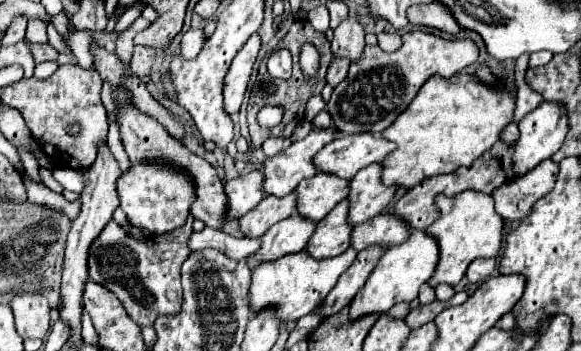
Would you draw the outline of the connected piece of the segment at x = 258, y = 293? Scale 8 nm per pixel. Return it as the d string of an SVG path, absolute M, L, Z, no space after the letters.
M351 247L347 253L341 253L339 257L329 257L327 261L315 261L305 249L297 253L283 255L275 261L259 263L253 269L253 281L251 281L251 293L249 293L249 305L251 311L257 313L263 307L277 307L281 321L297 321L303 315L311 313L335 287L341 273L349 269L349 265L355 261L357 251Z

